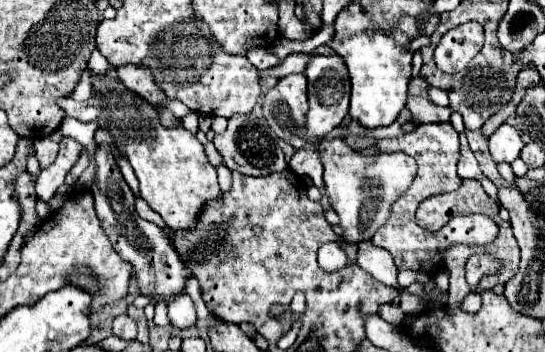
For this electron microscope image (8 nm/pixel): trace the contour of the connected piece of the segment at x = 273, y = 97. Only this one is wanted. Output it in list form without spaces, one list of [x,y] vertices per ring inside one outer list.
[[[291,74],[291,76],[281,78],[277,82],[277,86],[271,88],[263,96],[263,114],[265,114],[271,130],[275,132],[277,138],[291,144],[295,150],[305,146],[305,114],[307,114],[307,110],[309,110],[309,102],[307,102],[307,78],[305,78],[305,74]]]

